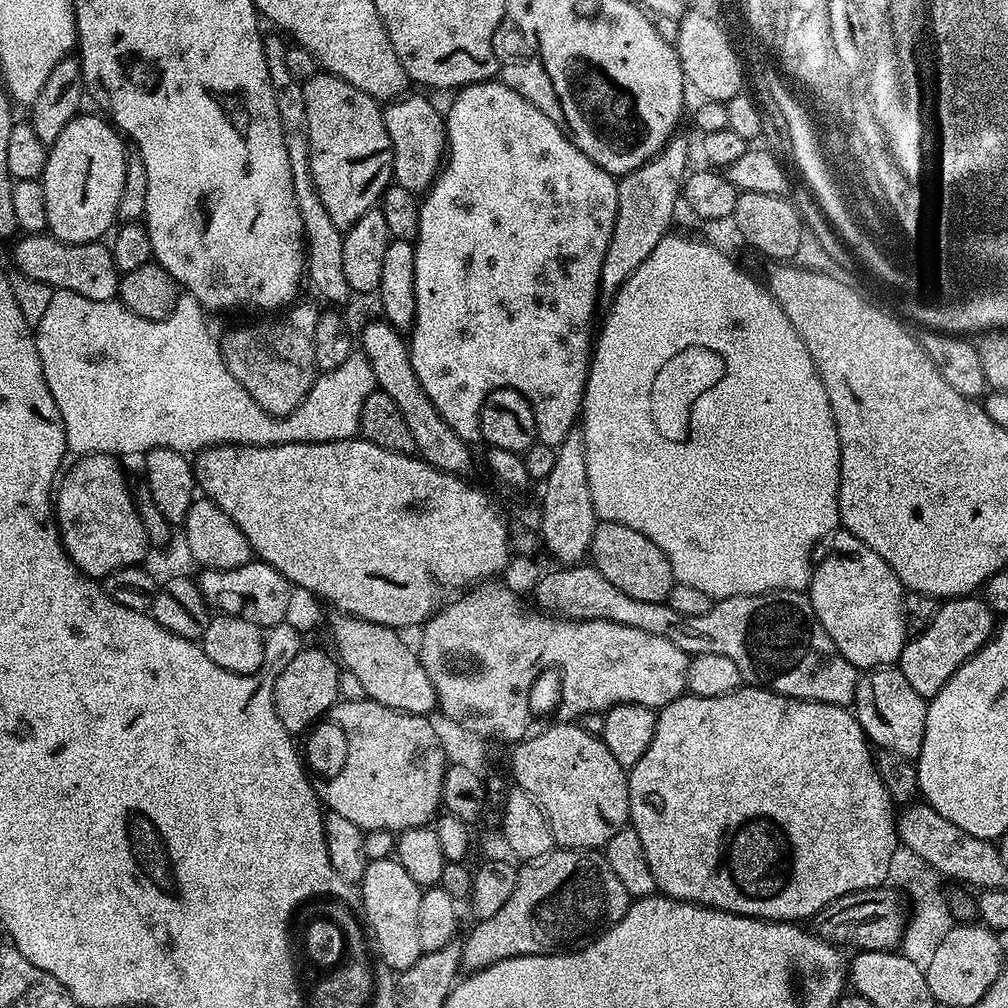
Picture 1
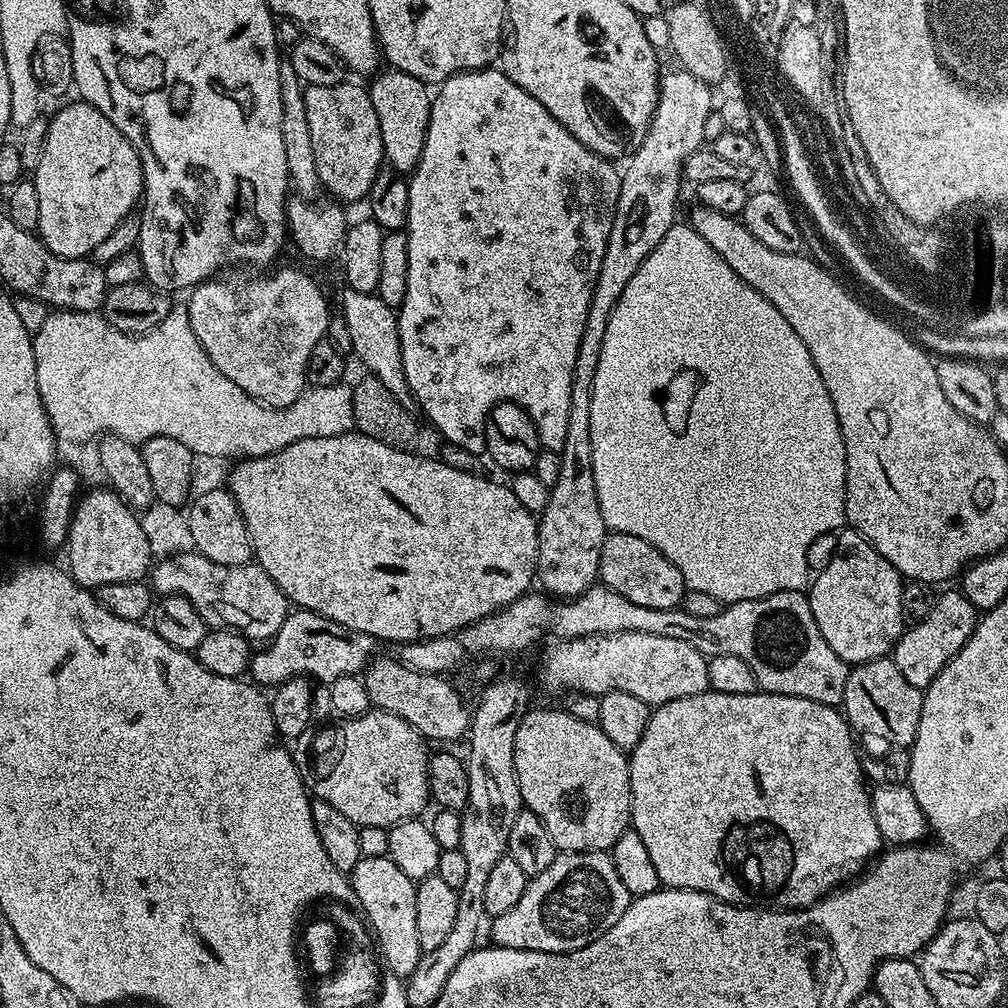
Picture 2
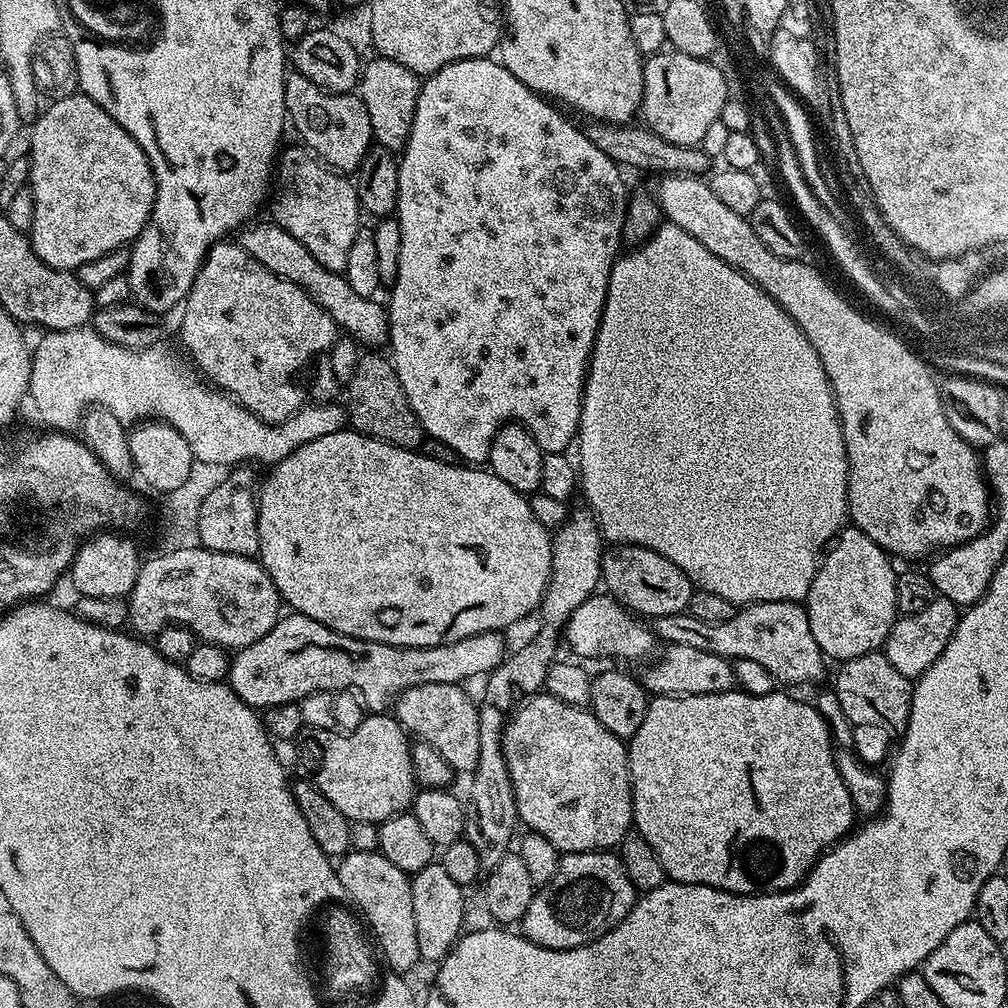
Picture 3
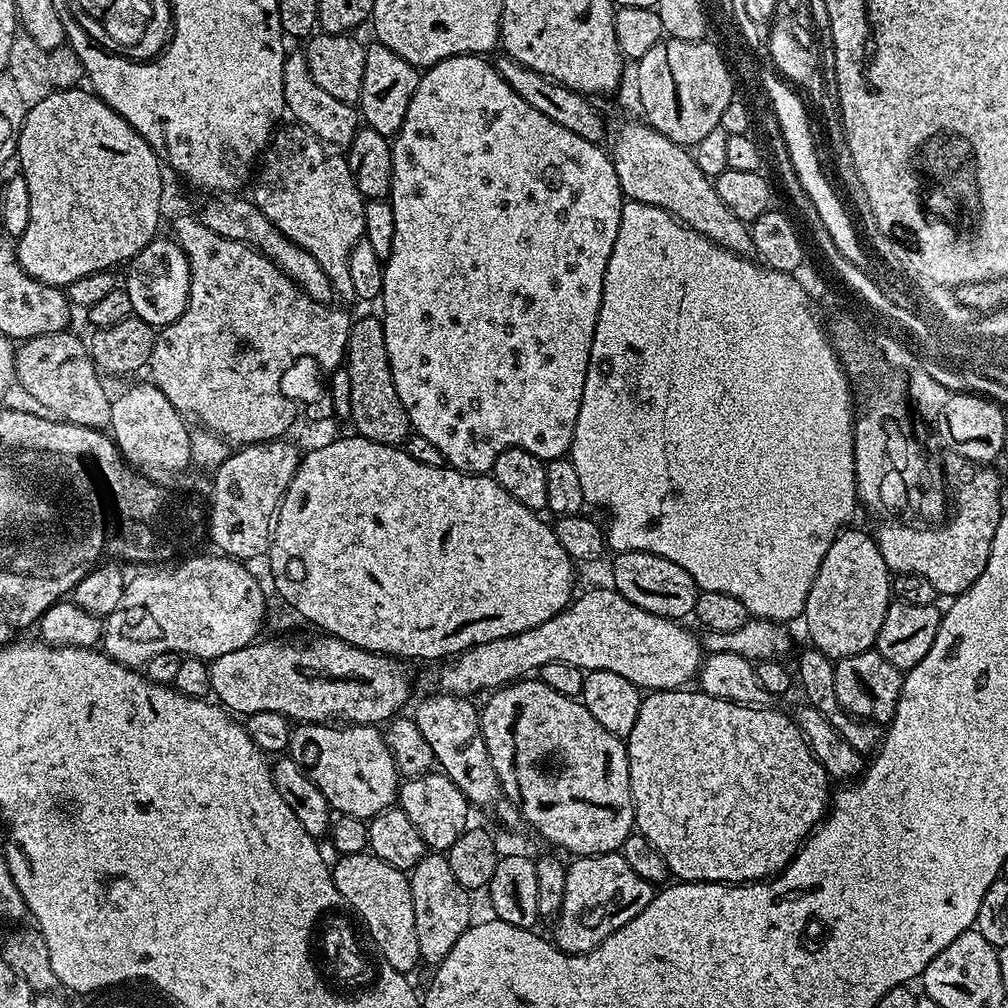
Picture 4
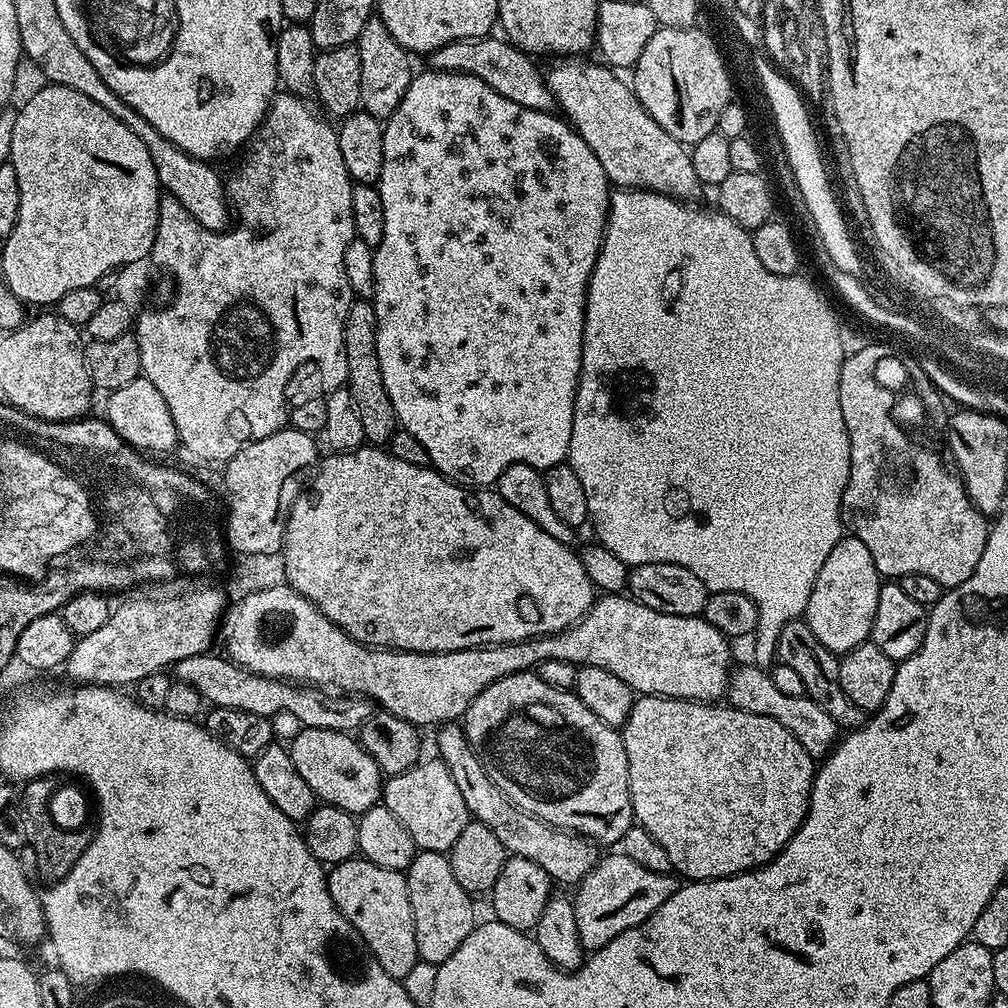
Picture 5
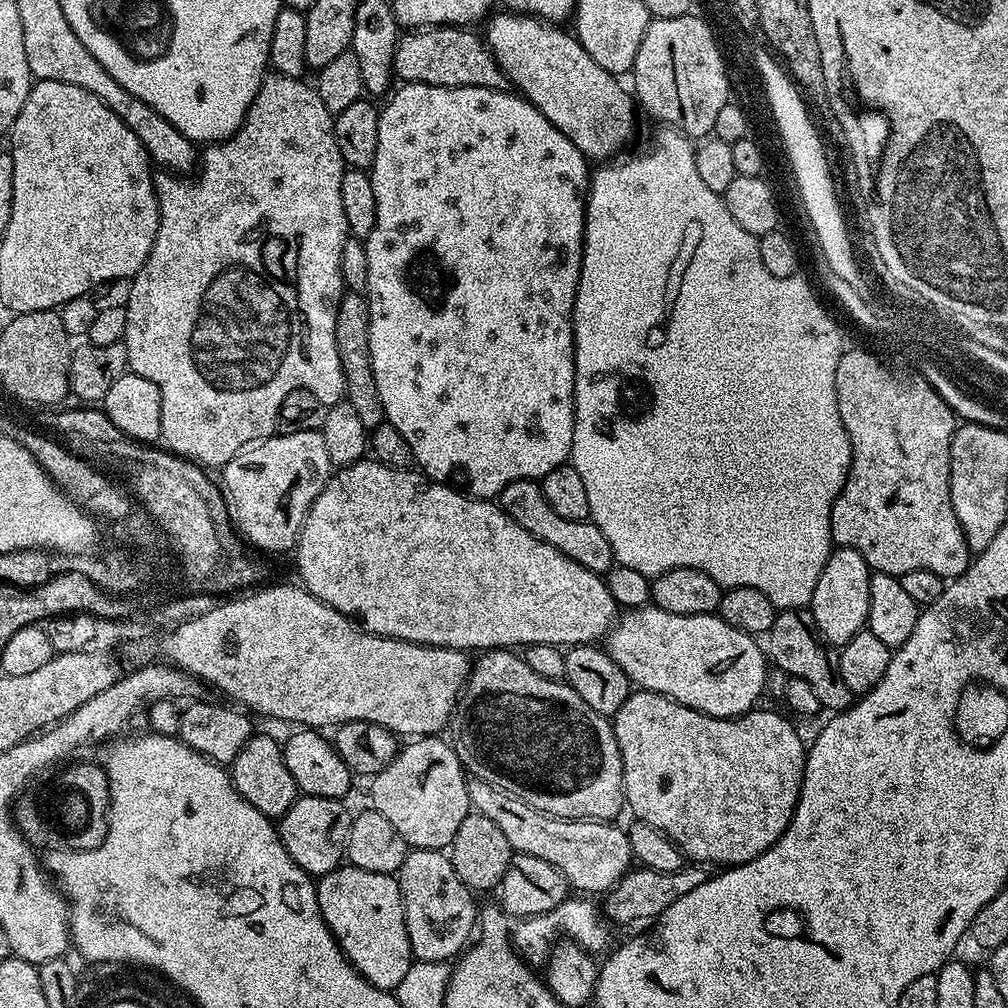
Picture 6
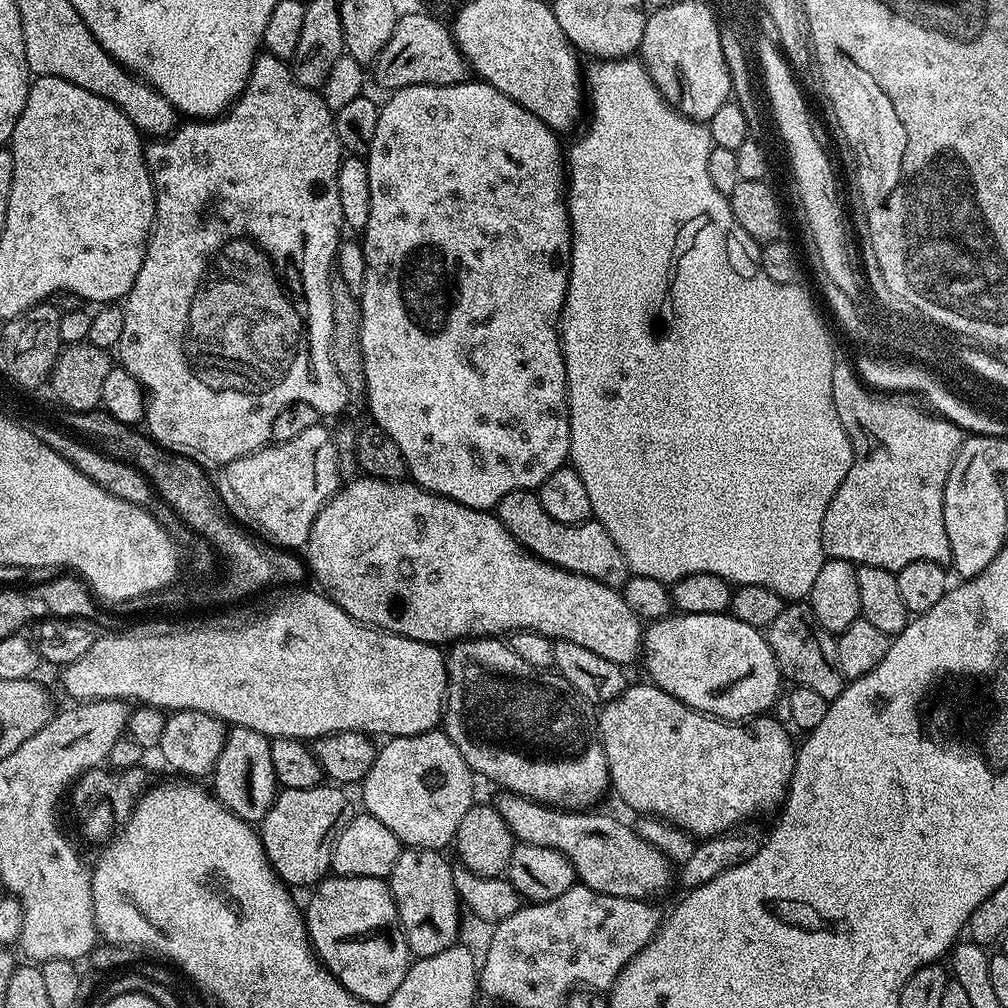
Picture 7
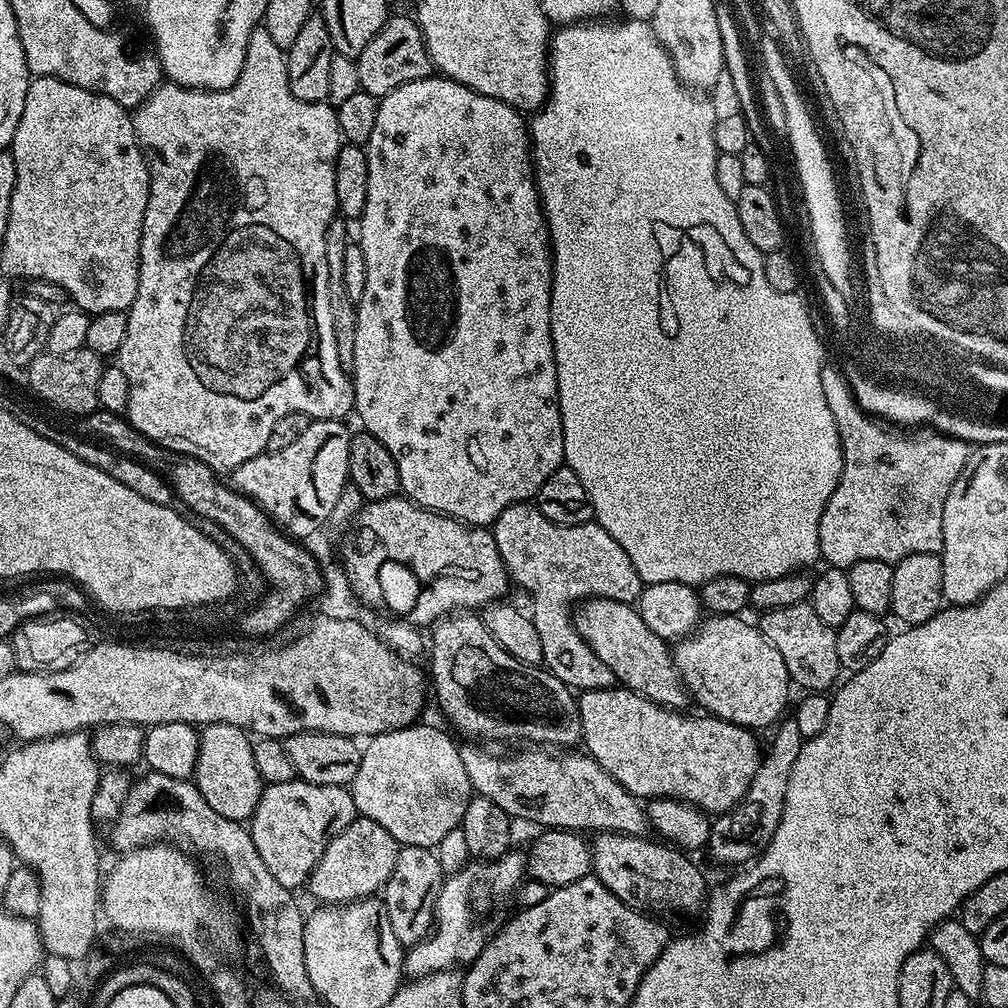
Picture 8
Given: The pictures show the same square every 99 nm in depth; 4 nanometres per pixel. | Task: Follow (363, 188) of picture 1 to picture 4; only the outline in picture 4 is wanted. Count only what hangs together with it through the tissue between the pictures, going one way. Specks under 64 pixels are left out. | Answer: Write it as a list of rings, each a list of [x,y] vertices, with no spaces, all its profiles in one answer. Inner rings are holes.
[[[289,51],[284,57],[284,69],[282,70],[282,94],[284,95],[284,107],[287,115],[294,118],[295,123],[313,132],[325,145],[351,144],[354,134],[362,127],[362,117],[353,105],[346,102],[338,102],[338,98],[326,94],[318,82],[310,75],[307,55],[303,51]]]

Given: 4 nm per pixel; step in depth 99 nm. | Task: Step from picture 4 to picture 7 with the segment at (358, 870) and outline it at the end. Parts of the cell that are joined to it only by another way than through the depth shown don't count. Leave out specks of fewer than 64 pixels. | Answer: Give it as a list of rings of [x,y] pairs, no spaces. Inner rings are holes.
[[[329,875],[311,889],[308,908],[303,909],[304,924],[308,927],[308,940],[321,964],[332,973],[350,994],[373,1006],[387,1005],[388,999],[398,990],[410,963],[408,943],[396,918],[396,903],[387,879],[369,876]]]

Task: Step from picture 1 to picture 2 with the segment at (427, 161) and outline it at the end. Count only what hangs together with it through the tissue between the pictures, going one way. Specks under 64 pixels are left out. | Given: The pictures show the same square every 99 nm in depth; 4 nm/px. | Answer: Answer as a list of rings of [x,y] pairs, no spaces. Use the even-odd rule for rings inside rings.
[[[381,71],[375,77],[377,80],[370,84],[370,102],[374,102],[374,114],[378,114],[378,130],[382,130],[382,150],[387,167],[401,174],[410,174],[416,168],[426,142],[432,96],[418,78],[405,72],[387,71]]]

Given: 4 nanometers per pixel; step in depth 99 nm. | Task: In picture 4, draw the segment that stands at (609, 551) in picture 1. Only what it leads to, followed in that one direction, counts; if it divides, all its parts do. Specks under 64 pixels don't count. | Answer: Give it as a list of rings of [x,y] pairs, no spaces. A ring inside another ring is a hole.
[[[617,552],[614,559],[610,584],[622,594],[622,598],[634,602],[634,606],[642,606],[642,610],[650,610],[650,614],[677,622],[683,621],[683,616],[691,617],[695,613],[701,591],[682,566],[674,566],[674,562],[649,552]]]

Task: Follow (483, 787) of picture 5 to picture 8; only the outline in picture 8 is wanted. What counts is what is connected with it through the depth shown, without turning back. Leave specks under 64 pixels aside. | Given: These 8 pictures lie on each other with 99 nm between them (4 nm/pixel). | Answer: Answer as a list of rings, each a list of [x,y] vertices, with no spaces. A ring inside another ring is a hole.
[[[598,832],[591,837],[592,872],[596,879],[606,886],[623,904],[628,904],[637,910],[643,910],[648,914],[660,914],[667,908],[680,908],[684,902],[693,902],[700,907],[708,896],[708,885],[701,870],[691,861],[687,853],[675,849],[659,839],[648,840],[644,836],[627,836],[621,832]]]

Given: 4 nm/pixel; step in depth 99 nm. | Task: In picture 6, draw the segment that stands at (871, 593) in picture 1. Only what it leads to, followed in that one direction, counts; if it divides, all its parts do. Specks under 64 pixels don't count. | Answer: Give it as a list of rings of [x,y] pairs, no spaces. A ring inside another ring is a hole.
[[[833,547],[826,566],[822,566],[822,574],[818,574],[818,586],[814,586],[814,594],[810,611],[816,631],[829,645],[843,646],[854,638],[854,634],[865,631],[870,610],[870,578],[873,569],[869,568],[866,558],[853,548]]]

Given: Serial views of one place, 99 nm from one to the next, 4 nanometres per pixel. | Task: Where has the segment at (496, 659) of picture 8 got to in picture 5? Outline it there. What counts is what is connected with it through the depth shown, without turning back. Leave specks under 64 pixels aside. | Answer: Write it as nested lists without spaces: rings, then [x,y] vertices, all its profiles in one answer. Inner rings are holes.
[[[535,671],[510,674],[504,678],[498,678],[498,680],[490,686],[486,686],[486,690],[482,690],[482,694],[478,694],[478,698],[474,698],[470,703],[468,703],[468,709],[464,711],[462,717],[462,727],[466,734],[466,738],[470,742],[470,746],[475,750],[476,756],[482,762],[482,766],[486,770],[486,774],[490,774],[490,778],[494,783],[496,783],[498,790],[502,790],[502,794],[506,794],[506,798],[513,800],[513,802],[517,804],[523,812],[529,812],[529,814],[534,818],[538,818],[542,822],[549,824],[551,828],[563,828],[565,832],[574,832],[578,836],[586,836],[589,840],[600,846],[603,846],[603,844],[612,844],[608,846],[619,845],[620,839],[626,834],[626,830],[633,827],[634,817],[632,814],[632,803],[630,802],[630,770],[628,769],[628,759],[626,758],[626,746],[624,745],[623,735],[621,735],[617,729],[606,726],[606,722],[602,722],[602,718],[598,718],[598,714],[590,714],[590,710],[586,710],[584,703],[576,697],[575,691],[564,691],[562,689],[555,688],[552,685],[548,685],[542,680],[542,678],[537,676]]]

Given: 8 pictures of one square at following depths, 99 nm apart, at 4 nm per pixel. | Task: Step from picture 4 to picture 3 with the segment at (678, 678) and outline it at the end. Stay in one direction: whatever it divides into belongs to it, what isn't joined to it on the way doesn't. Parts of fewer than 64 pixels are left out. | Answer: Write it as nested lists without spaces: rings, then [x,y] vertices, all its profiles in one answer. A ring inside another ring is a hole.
[[[597,594],[582,602],[582,606],[574,610],[564,625],[562,636],[566,644],[572,647],[573,657],[585,656],[588,660],[596,660],[599,656],[605,656],[608,660],[642,660],[648,655],[651,657],[658,645],[658,637],[651,627],[607,594]]]

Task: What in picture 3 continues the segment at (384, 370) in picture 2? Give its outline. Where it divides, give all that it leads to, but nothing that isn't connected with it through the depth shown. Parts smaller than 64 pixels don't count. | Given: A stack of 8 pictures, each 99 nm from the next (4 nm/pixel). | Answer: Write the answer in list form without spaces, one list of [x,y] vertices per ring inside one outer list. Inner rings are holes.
[[[252,222],[239,233],[238,243],[241,248],[247,250],[259,264],[264,264],[266,270],[294,282],[307,296],[322,310],[326,310],[332,316],[337,329],[341,333],[353,338],[360,346],[365,344],[388,344],[388,314],[383,303],[371,296],[358,294],[350,286],[350,282],[341,273],[329,266],[325,261],[314,258],[294,234],[281,228],[275,222],[260,224]]]

